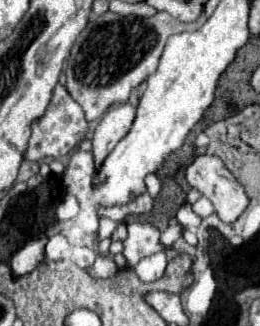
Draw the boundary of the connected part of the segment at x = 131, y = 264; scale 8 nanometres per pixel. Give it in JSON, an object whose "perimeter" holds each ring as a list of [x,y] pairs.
{"perimeter":[[[133,222],[127,226],[127,230],[129,230],[129,236],[123,242],[125,244],[123,254],[127,256],[127,268],[135,268],[137,262],[145,256],[167,250],[167,246],[159,242],[159,230],[155,226],[147,222]]]}

